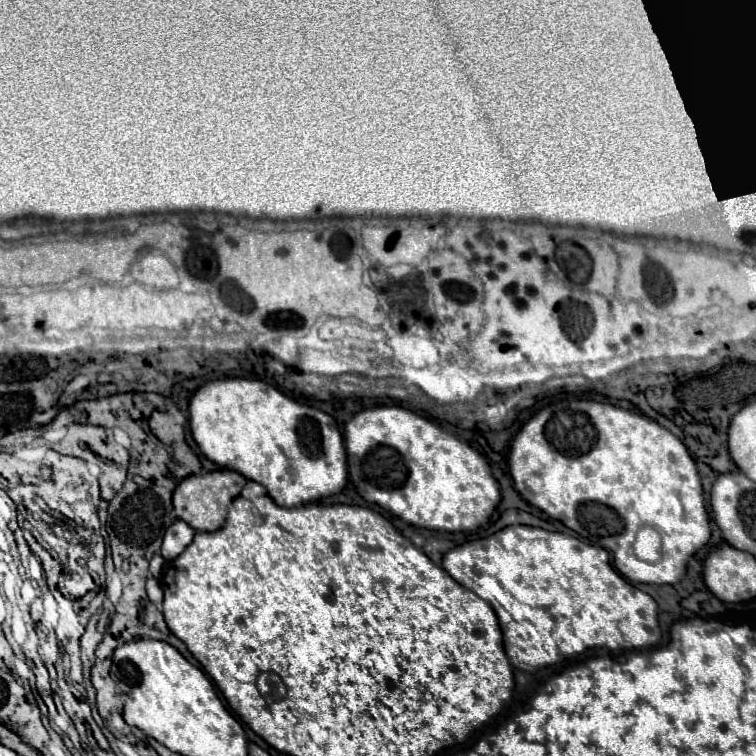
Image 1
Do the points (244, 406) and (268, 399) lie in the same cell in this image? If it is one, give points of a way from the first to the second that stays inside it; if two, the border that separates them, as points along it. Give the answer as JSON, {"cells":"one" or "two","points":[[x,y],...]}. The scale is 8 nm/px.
{"cells":"one","points":[[245,401]]}

